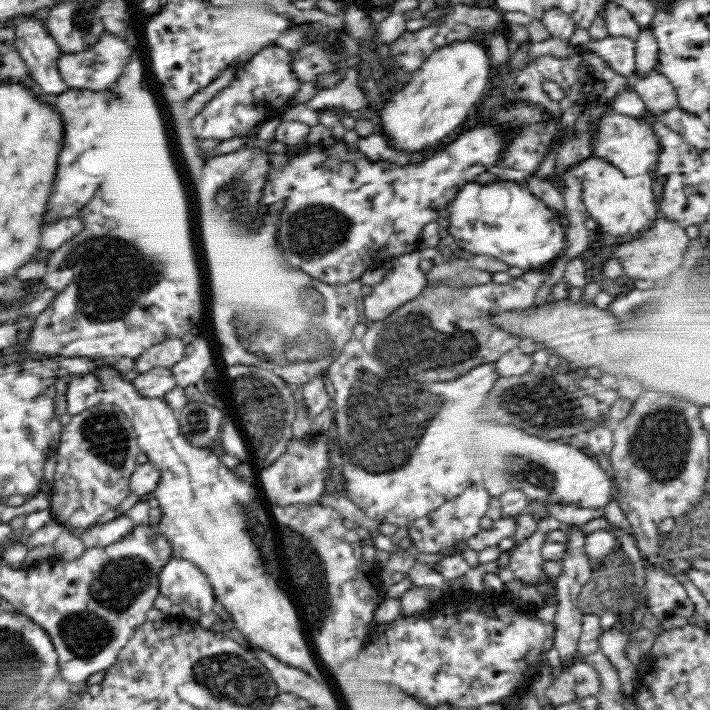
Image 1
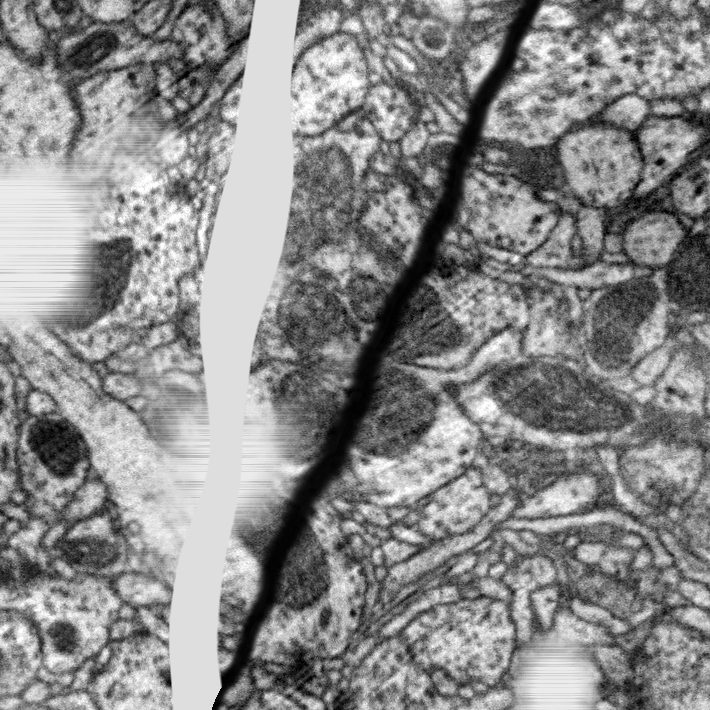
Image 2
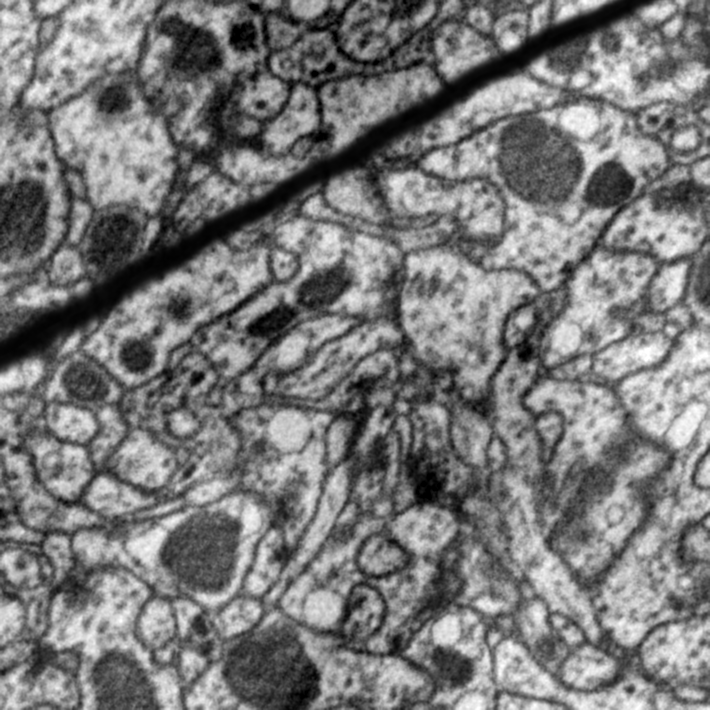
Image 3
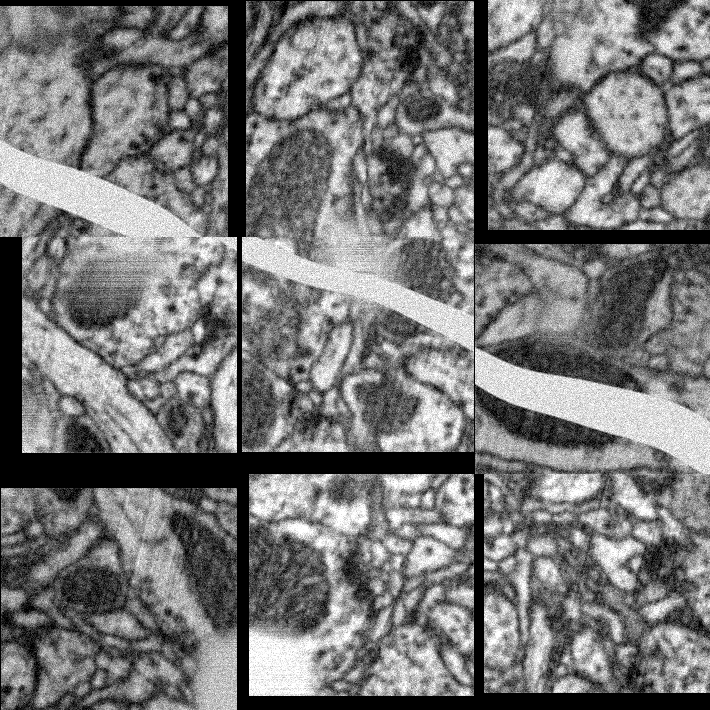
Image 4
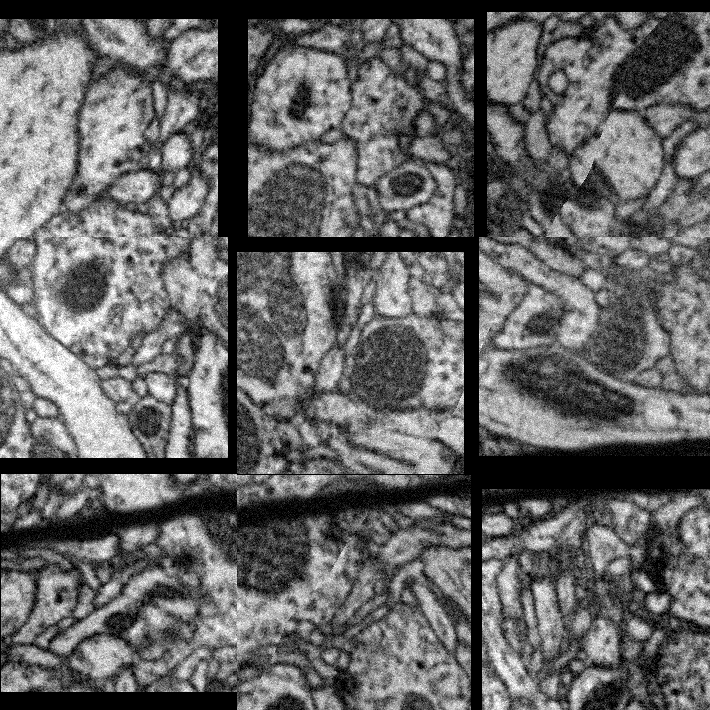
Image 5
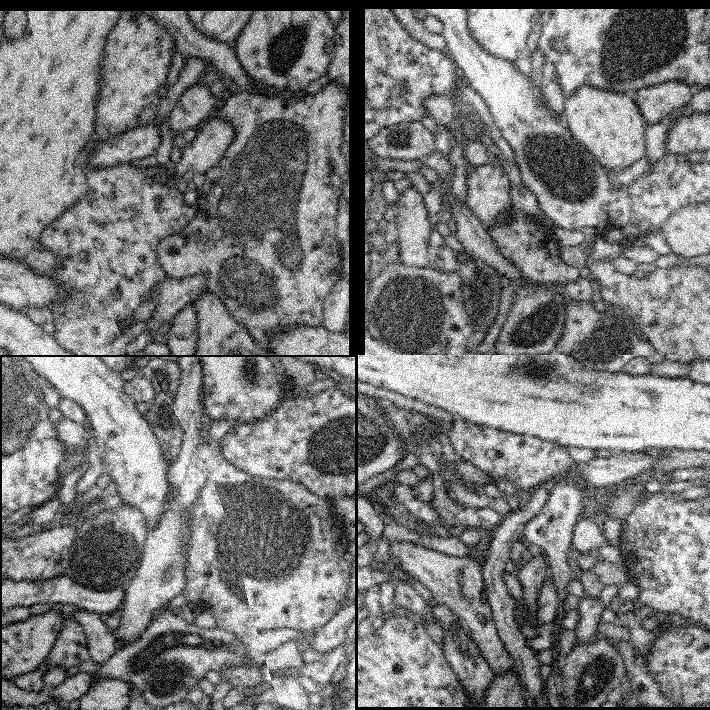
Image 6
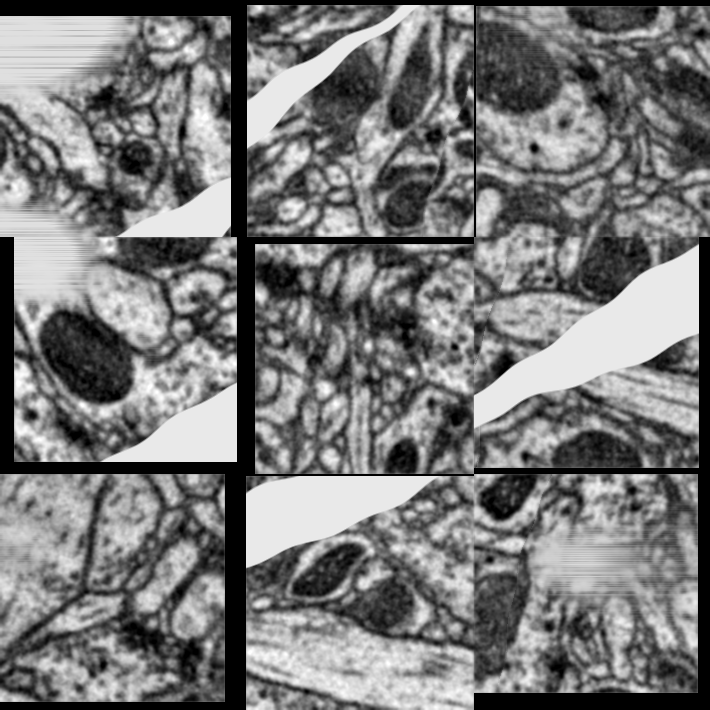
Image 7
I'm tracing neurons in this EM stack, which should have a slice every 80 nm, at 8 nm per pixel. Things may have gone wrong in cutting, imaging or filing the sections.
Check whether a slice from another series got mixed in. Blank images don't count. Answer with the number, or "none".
3

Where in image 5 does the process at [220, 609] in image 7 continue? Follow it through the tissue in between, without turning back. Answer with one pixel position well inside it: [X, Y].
[185, 203]

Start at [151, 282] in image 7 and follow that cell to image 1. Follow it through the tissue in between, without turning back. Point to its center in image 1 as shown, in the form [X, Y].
[619, 192]

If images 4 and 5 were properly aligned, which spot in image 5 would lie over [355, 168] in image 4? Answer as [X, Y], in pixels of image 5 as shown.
[346, 206]

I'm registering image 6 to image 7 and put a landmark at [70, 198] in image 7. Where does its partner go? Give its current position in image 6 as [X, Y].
[108, 459]

